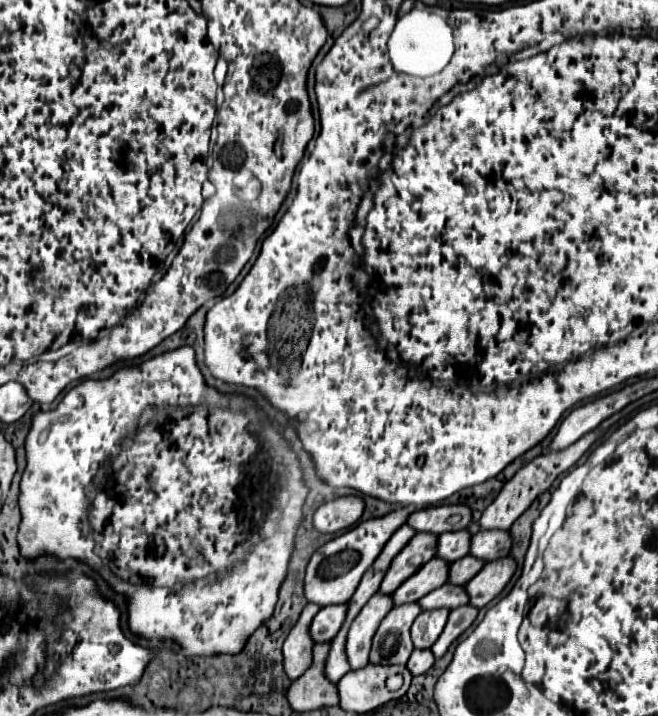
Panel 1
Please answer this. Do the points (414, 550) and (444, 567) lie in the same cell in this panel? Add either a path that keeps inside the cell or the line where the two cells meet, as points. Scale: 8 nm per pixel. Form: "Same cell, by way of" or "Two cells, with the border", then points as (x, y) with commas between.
Two cells, with the border (393, 594), (408, 578), (411, 578), (418, 572), (426, 562), (429, 562), (436, 556)

